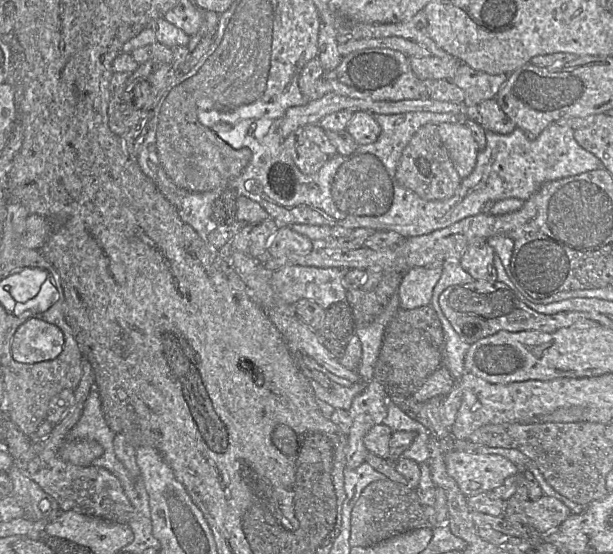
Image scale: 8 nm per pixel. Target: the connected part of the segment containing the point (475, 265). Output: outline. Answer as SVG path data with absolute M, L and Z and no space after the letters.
M488 242L475 244L465 250L460 258L460 263L462 268L475 280L496 281L494 255L495 252Z

